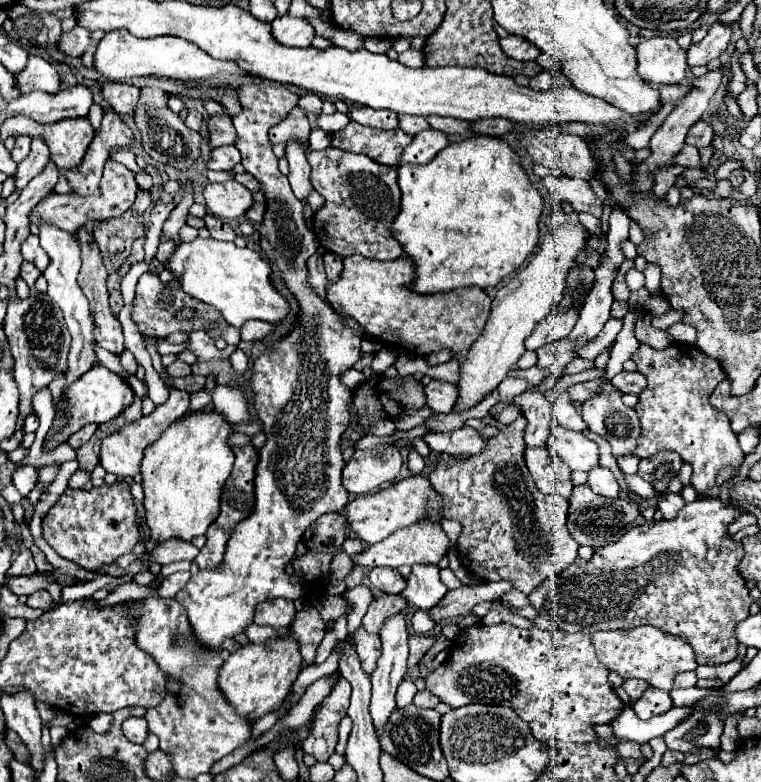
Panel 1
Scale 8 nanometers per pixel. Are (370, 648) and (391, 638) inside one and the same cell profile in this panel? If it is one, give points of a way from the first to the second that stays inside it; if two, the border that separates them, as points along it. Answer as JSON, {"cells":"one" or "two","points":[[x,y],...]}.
{"cells":"two","points":[[370,677],[372,676],[372,673],[374,673],[375,668],[377,667],[378,659],[382,652],[382,640],[380,639],[379,634]]}

